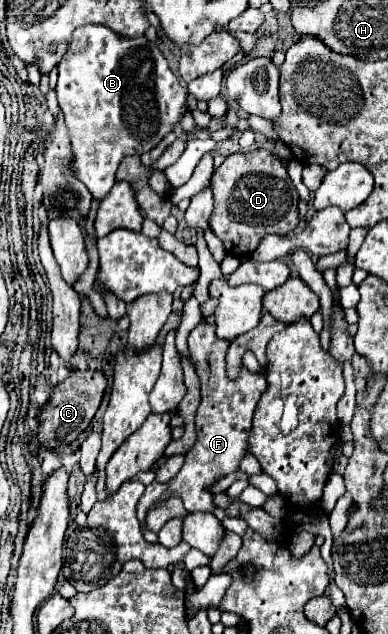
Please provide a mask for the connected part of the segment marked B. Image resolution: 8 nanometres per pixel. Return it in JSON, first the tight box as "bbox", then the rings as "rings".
{"bbox":[55,24,187,200],"rings":[[[89,24],[75,30],[69,50],[57,68],[59,82],[55,92],[65,116],[73,152],[73,162],[69,168],[73,176],[81,180],[97,200],[101,200],[115,184],[117,166],[125,156],[153,150],[173,130],[173,126],[181,118],[187,90],[179,84],[165,56],[153,42],[149,42],[145,36],[131,40],[121,38],[119,34],[99,24]]]}

